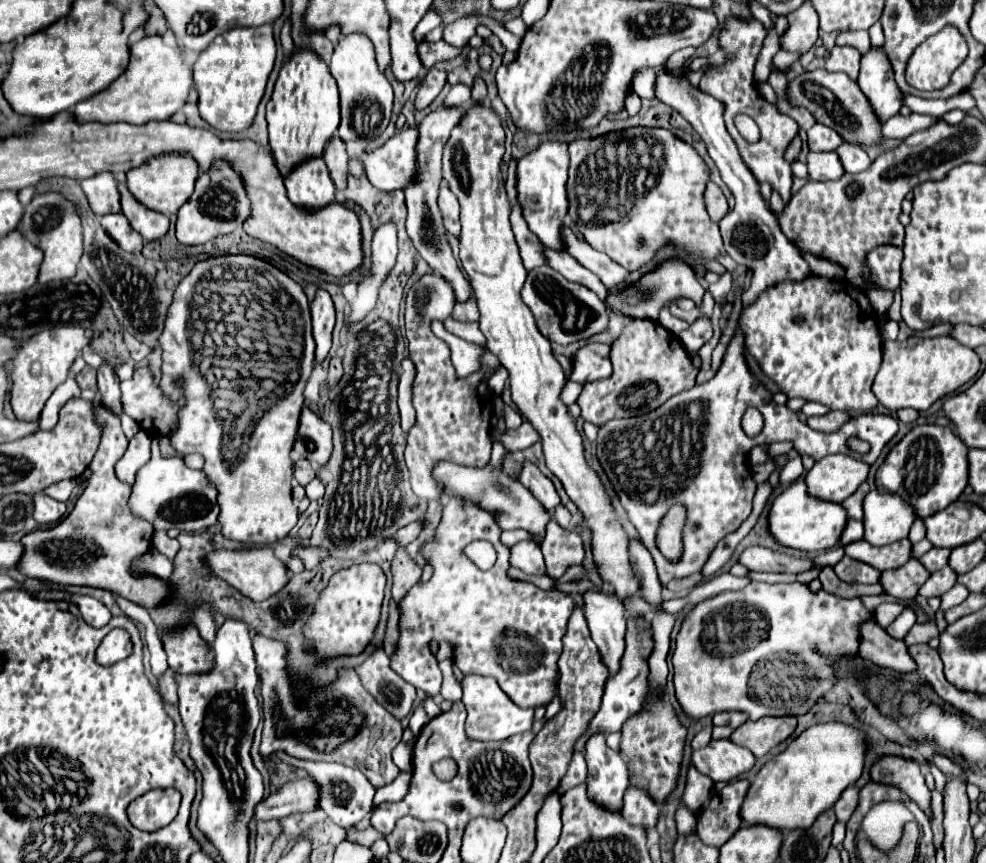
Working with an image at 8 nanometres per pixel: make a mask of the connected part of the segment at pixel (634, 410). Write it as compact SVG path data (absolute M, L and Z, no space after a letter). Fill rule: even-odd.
M634 319L624 327L622 335L612 343L610 361L614 367L612 375L602 381L584 383L576 401L582 409L582 417L594 425L602 425L608 419L638 417L654 411L672 395L690 389L698 373L680 339L648 319Z

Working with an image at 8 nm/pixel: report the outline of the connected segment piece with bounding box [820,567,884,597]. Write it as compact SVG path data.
M832 567L824 569L820 573L820 583L822 583L822 589L832 593L832 595L838 595L838 597L860 597L860 595L884 595L884 587L882 585L860 585L860 583L854 583L854 585L848 585L844 581L840 581L834 573Z

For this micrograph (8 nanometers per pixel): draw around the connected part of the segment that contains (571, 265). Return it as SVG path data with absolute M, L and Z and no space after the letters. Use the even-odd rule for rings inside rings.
M546 249L546 257L548 257L548 265L552 269L556 269L558 273L562 273L568 281L574 281L574 283L580 283L580 285L592 289L602 301L608 299L608 295L610 295L608 287L600 281L600 277L594 275L592 271L588 271L584 265L580 265L572 255Z

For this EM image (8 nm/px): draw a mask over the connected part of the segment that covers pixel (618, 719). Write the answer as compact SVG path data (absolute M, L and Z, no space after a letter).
M630 615L626 619L628 623L628 629L626 629L626 653L624 653L624 659L622 659L622 669L616 677L608 679L606 683L606 691L604 691L604 697L602 697L602 707L600 711L596 713L596 717L592 719L592 725L588 729L588 733L578 741L576 749L582 749L584 747L584 741L598 729L606 731L606 733L612 733L612 731L620 731L622 725L636 713L640 713L640 709L644 707L644 697L646 697L646 679L648 679L648 657L652 653L652 627L650 623L642 617L642 615Z

